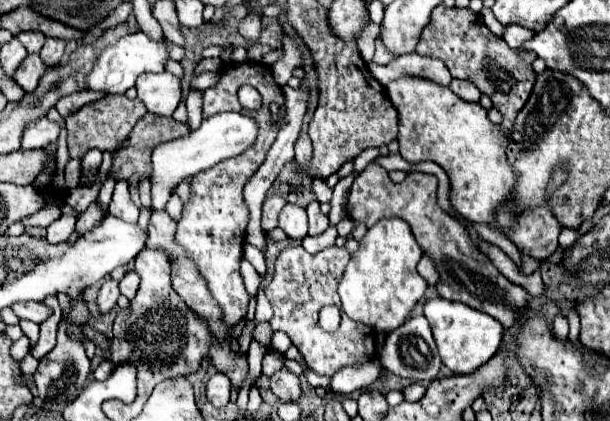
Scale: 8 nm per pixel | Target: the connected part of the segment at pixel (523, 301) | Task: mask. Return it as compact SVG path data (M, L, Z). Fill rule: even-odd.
M370 162L364 168L364 172L356 176L350 188L346 212L350 218L360 220L368 228L374 226L378 220L388 218L388 214L406 220L422 250L428 252L438 266L440 272L440 280L436 284L438 294L446 300L458 300L474 310L490 314L506 330L512 328L520 320L522 310L528 308L528 292L522 286L512 284L508 278L504 278L494 268L490 258L484 252L480 252L478 246L470 240L466 228L458 220L448 216L444 210L440 210L440 206L436 204L436 188L438 188L436 176L420 172L412 172L406 176L402 184L394 184L380 164Z

